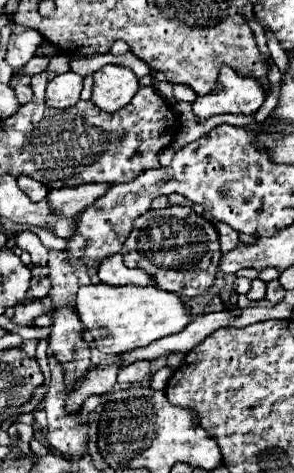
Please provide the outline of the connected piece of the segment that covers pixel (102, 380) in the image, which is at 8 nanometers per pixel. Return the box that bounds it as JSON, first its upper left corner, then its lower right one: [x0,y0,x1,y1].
[67,357,119,411]

